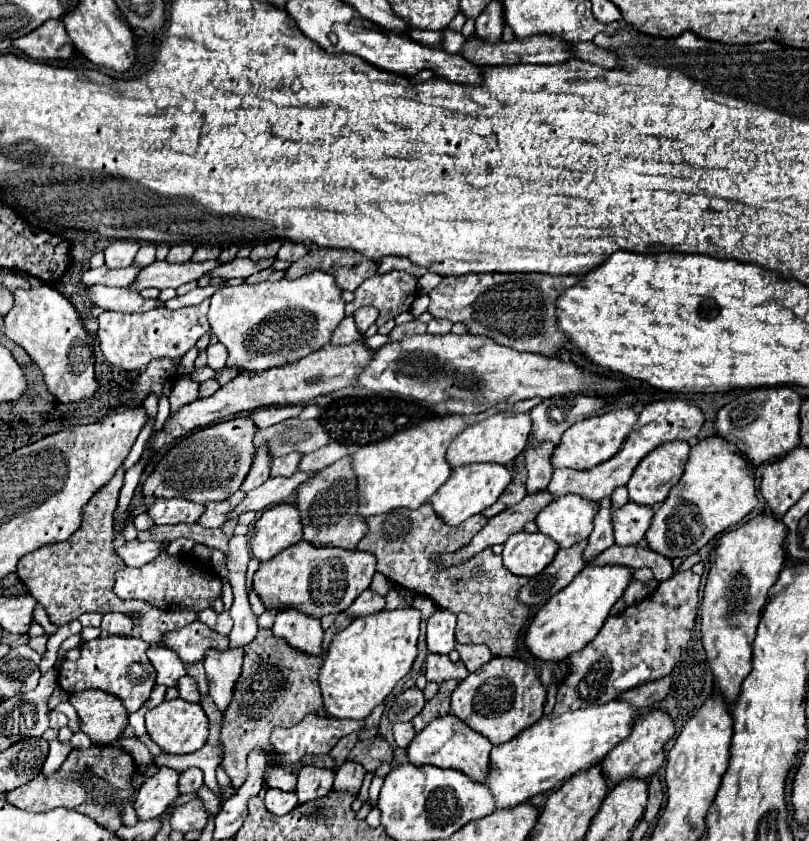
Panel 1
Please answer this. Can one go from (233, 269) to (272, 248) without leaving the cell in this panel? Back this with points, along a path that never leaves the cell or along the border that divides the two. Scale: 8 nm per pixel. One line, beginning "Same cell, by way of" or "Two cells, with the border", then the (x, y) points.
Two cells, with the border (248, 258), (252, 260), (252, 262), (258, 262), (258, 260), (270, 258), (274, 259)

